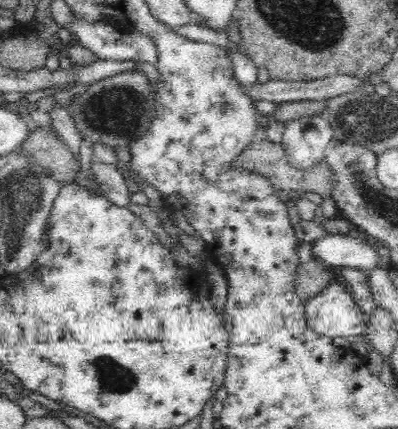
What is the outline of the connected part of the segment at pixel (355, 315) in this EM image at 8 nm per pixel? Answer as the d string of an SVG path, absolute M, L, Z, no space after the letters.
M333 282L315 299L307 299L309 326L316 333L350 340L363 339L369 329L370 315L345 287Z

